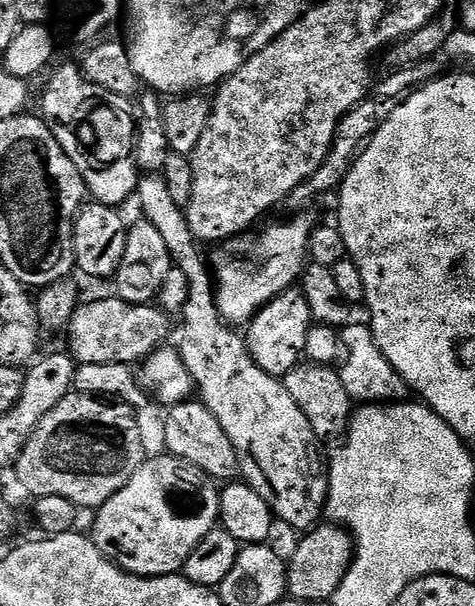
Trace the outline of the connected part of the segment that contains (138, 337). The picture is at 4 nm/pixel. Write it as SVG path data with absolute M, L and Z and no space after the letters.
M111 297L111 299L94 299L91 303L86 303L86 301L79 302L78 308L72 313L72 317L70 318L68 326L65 328L64 334L66 334L67 341L70 342L68 351L69 354L74 356L75 364L87 363L88 365L102 365L104 363L129 363L131 365L138 365L145 361L154 351L158 350L159 347L163 346L169 340L166 339L169 335L171 338L172 327L170 331L170 319L171 316L157 305L151 305L149 303L129 303L117 297Z

